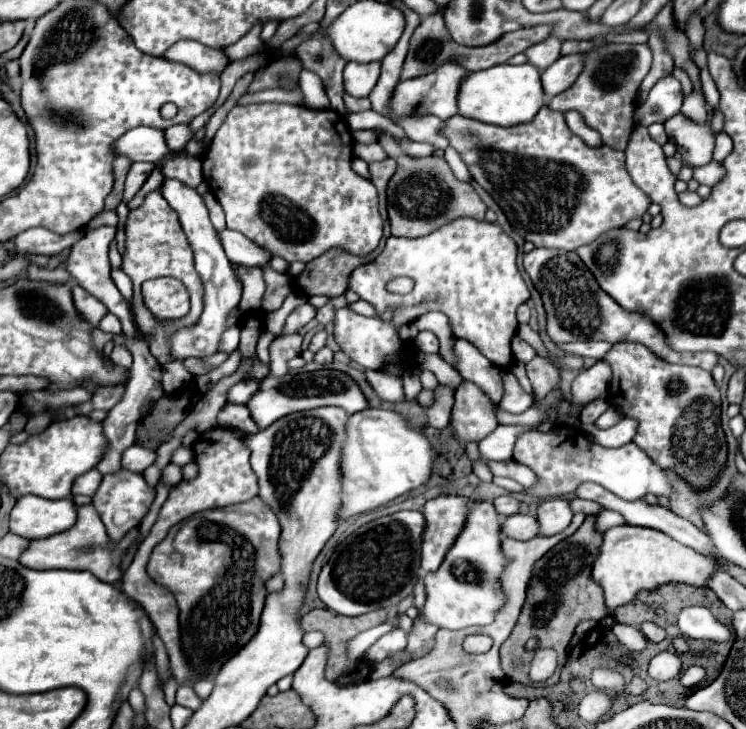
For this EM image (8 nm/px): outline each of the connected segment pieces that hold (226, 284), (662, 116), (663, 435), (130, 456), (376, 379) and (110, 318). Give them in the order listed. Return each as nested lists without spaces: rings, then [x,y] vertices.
[[[175,179],[163,181],[161,195],[179,213],[179,221],[181,221],[183,231],[191,243],[193,253],[195,253],[195,269],[201,275],[203,287],[205,287],[205,309],[203,309],[201,319],[193,327],[185,327],[179,333],[175,333],[171,339],[171,349],[177,359],[209,357],[209,355],[219,353],[221,335],[227,329],[227,315],[229,315],[229,311],[233,311],[239,305],[243,285],[235,279],[235,273],[229,269],[229,259],[227,259],[223,247],[219,245],[219,237],[217,237],[215,227],[209,221],[209,213],[203,203],[203,197],[189,185],[181,185],[181,181],[175,181]]]
[[[667,75],[655,83],[655,87],[649,91],[647,101],[637,107],[635,123],[645,127],[651,123],[665,123],[667,119],[679,113],[681,103],[683,103],[681,83],[673,75]]]
[[[615,343],[607,351],[607,357],[603,357],[603,361],[609,363],[613,369],[613,381],[607,401],[619,407],[625,417],[639,421],[633,443],[641,447],[663,469],[673,469],[681,473],[681,477],[687,479],[693,487],[709,487],[727,459],[727,443],[721,429],[721,397],[711,373],[699,367],[665,363],[663,359],[655,357],[647,347],[635,343]]]
[[[131,445],[125,453],[123,453],[123,461],[121,465],[131,469],[131,471],[137,471],[137,473],[143,473],[147,467],[151,467],[157,459],[157,453],[147,449],[147,447],[141,447],[141,445]]]
[[[367,371],[365,375],[381,399],[395,401],[395,395],[403,397],[403,385],[401,385],[399,377],[393,377],[393,375],[387,375],[381,371]]]
[[[105,313],[105,315],[103,315],[103,321],[99,321],[99,329],[101,329],[103,333],[117,335],[117,333],[121,333],[121,323],[119,323],[119,319],[117,319],[115,315]]]

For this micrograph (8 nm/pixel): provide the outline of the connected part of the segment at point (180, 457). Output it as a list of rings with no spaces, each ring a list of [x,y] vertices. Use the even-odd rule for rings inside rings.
[[[179,447],[175,453],[173,453],[173,463],[177,463],[177,465],[187,465],[187,463],[191,463],[193,461],[193,449],[185,449],[185,447]]]

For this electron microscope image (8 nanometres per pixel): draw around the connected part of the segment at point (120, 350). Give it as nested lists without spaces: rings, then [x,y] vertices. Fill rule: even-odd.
[[[115,347],[110,358],[115,364],[128,369],[132,365],[132,357],[123,347]]]

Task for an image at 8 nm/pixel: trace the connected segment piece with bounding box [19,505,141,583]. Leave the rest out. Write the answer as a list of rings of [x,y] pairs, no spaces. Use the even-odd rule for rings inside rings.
[[[83,505],[83,507],[79,507],[77,513],[79,513],[77,523],[71,529],[67,529],[59,535],[51,535],[47,539],[33,541],[29,545],[29,549],[21,555],[19,561],[25,567],[31,567],[31,569],[81,569],[81,571],[91,571],[97,579],[101,579],[105,583],[117,583],[123,577],[121,559],[127,553],[127,549],[139,541],[139,537],[141,537],[139,529],[131,529],[121,541],[111,541],[107,537],[105,525],[103,525],[101,517],[95,513],[93,505]]]

